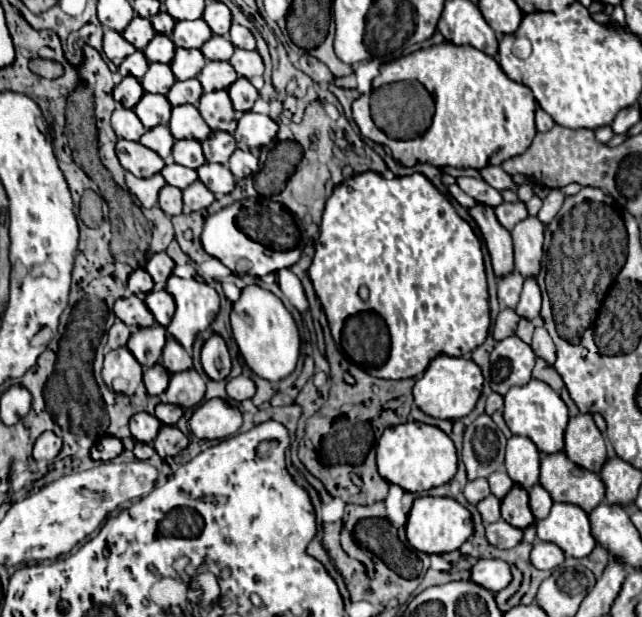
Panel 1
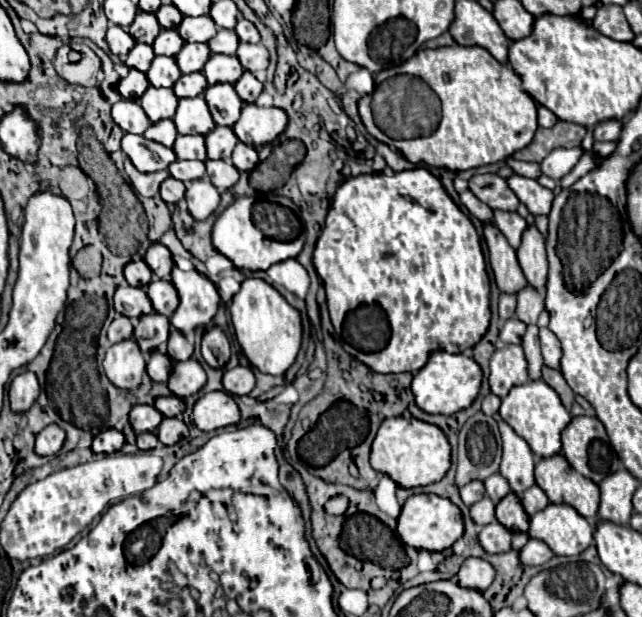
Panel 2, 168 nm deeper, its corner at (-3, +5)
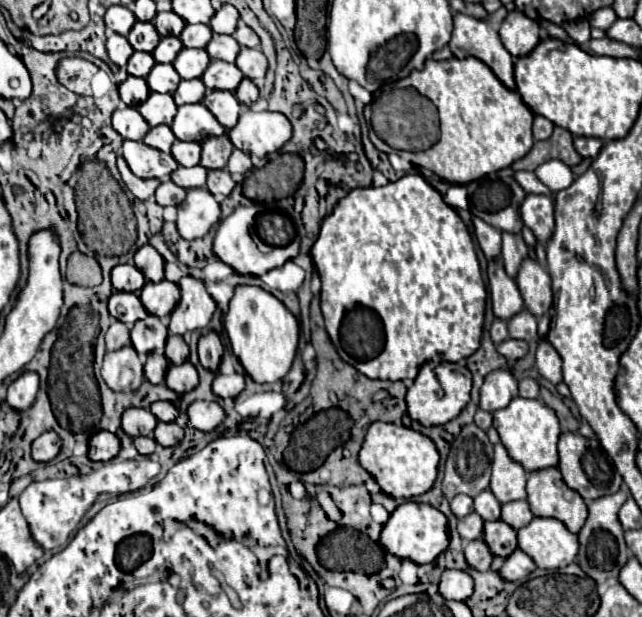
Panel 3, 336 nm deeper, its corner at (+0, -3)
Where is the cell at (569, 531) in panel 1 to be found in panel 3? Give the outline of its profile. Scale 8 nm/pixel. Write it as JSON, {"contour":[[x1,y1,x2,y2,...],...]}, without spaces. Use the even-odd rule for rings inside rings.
{"contour":[[533,518,517,532,517,540,519,548,545,570,571,564,579,552,577,534,569,532,557,518]]}

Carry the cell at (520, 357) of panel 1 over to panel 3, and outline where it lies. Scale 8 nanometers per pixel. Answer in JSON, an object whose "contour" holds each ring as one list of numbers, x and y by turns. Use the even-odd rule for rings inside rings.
{"contour":[[499,368,485,376,485,382,481,386,479,406,487,412,495,412,499,408,505,408,517,394,519,390,515,374,509,368,507,370]]}

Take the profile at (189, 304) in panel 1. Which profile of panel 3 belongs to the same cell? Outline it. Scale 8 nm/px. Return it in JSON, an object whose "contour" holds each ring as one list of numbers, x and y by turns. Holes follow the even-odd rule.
{"contour":[[185,276,177,286,181,290,181,300,171,312,169,332,183,336,185,332,205,328,217,308,215,300,205,290,205,284,193,276]]}

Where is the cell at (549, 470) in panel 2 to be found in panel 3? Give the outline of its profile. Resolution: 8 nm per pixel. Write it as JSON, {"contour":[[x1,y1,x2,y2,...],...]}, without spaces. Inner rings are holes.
{"contour":[[557,468,529,472,527,502,535,516,557,518,575,534,587,520,587,504,563,482]]}

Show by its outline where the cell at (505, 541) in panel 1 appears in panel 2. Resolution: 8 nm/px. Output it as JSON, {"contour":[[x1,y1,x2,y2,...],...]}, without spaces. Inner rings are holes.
{"contour":[[492,522,480,528,478,532,478,542,480,546,488,552,488,554,500,554,500,552,508,552,510,550,510,540,512,534,510,530,506,530,502,524]]}

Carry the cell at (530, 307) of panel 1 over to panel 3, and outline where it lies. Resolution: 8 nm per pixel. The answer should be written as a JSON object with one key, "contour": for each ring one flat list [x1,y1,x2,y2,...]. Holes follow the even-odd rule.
{"contour":[[523,308,519,314,515,314,509,322,509,336,511,338,517,338,517,340,525,340,525,342,531,342,531,340,537,340,537,318,527,310]]}

